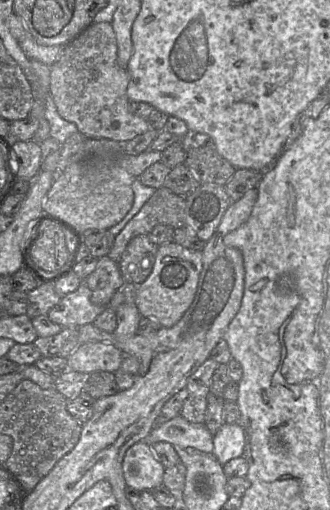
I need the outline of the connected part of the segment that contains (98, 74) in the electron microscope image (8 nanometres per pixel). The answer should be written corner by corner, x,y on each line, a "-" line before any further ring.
93,22
71,42
66,44
60,58
51,65
50,95
58,113
74,123
87,138
111,139
125,143
152,128
145,118
134,115
129,109
127,87
129,73
117,61
117,41
113,26
109,22

